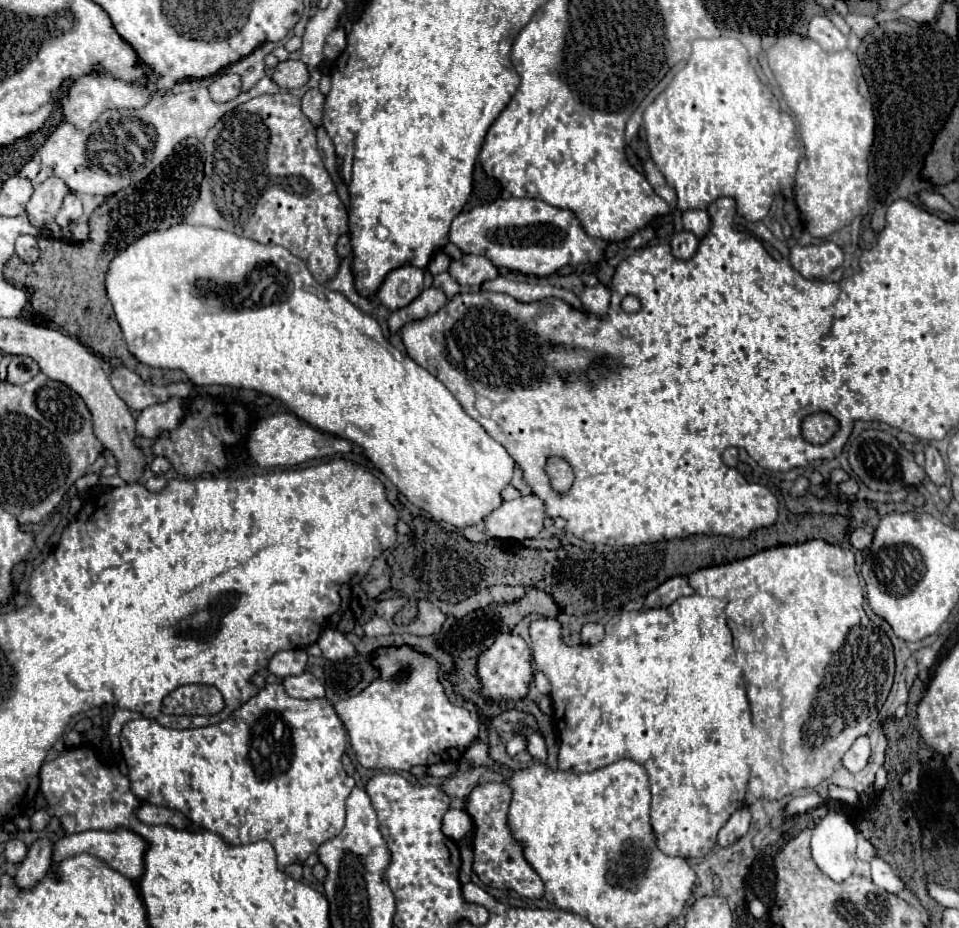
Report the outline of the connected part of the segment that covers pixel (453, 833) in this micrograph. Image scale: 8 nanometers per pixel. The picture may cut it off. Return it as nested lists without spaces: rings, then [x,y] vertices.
[[[449,809],[443,817],[443,825],[441,831],[449,837],[449,839],[463,839],[469,831],[471,831],[471,817],[463,811],[463,809]]]

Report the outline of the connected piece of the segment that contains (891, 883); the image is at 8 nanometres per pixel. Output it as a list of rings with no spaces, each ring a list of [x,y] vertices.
[[[873,857],[871,859],[871,879],[877,887],[889,891],[889,893],[899,893],[905,889],[905,883],[903,879],[891,869],[891,865],[887,865],[883,859],[879,857]]]

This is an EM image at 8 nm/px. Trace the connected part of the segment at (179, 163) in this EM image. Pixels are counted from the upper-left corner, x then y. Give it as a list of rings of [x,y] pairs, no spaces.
[[[197,137],[185,139],[173,151],[173,155],[169,155],[169,159],[153,171],[153,175],[133,187],[109,195],[107,201],[91,213],[89,239],[77,243],[77,251],[57,251],[57,239],[49,239],[49,243],[45,243],[45,251],[39,251],[41,255],[35,263],[25,263],[17,255],[13,255],[5,265],[5,279],[17,287],[31,289],[33,311],[69,331],[71,337],[77,335],[77,339],[93,353],[99,353],[107,359],[119,357],[125,367],[155,385],[185,381],[183,371],[153,369],[141,363],[125,347],[121,327],[113,315],[113,305],[105,295],[105,271],[109,271],[109,263],[129,243],[133,243],[133,239],[141,239],[141,235],[147,235],[149,231],[165,231],[185,219],[185,213],[191,211],[199,199],[203,163],[203,143]]]

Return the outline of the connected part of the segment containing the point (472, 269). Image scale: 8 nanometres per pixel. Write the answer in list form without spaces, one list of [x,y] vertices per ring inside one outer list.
[[[463,255],[459,261],[451,261],[449,273],[459,285],[471,287],[479,287],[483,281],[495,279],[499,275],[497,267],[483,255]]]

